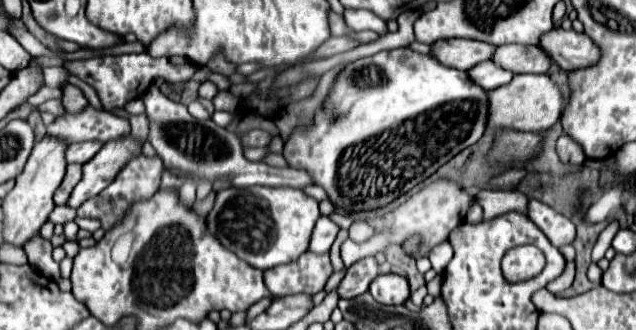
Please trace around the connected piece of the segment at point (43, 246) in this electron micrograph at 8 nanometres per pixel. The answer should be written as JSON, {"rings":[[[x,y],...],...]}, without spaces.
{"rings":[[[36,236],[32,244],[24,244],[24,252],[28,254],[28,262],[32,268],[42,272],[50,280],[60,280],[60,268],[52,260],[52,244],[42,236]]]}

